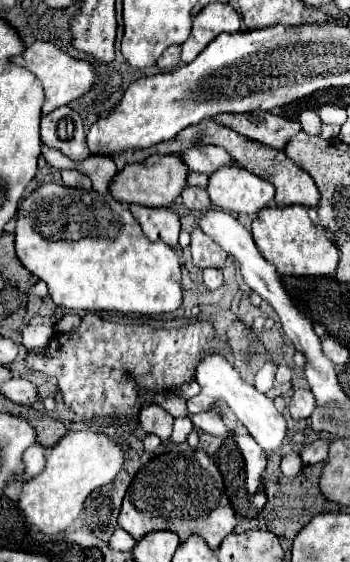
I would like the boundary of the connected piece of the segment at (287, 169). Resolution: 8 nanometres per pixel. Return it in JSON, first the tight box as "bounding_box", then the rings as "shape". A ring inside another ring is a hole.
{"bounding_box":[112,118,320,206],"shape":[[[206,118],[202,120],[200,124],[194,124],[190,128],[184,128],[180,132],[180,136],[176,136],[174,140],[168,140],[168,142],[162,142],[162,144],[156,144],[152,148],[146,148],[146,150],[126,150],[126,152],[120,152],[116,156],[112,156],[112,160],[116,162],[118,170],[122,170],[126,164],[132,164],[132,162],[142,162],[144,158],[152,156],[152,154],[174,154],[174,152],[180,152],[184,148],[192,148],[192,146],[204,146],[204,144],[214,144],[214,146],[222,146],[226,148],[226,152],[230,152],[230,156],[234,158],[236,164],[240,164],[242,168],[250,170],[252,174],[268,180],[274,184],[276,188],[276,196],[274,196],[274,202],[278,206],[290,206],[290,204],[302,204],[302,206],[316,206],[318,200],[320,200],[320,194],[318,194],[318,188],[312,180],[312,176],[298,168],[292,160],[286,158],[286,154],[282,150],[274,150],[270,146],[264,146],[264,144],[258,144],[226,126],[220,126],[216,124],[212,118]]]}

